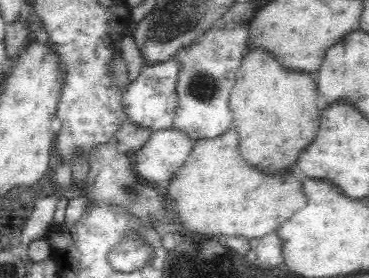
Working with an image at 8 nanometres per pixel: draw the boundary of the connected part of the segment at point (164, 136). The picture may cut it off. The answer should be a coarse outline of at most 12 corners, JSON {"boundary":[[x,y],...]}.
{"boundary":[[173,129],[132,155],[135,175],[164,191],[194,143]]}

